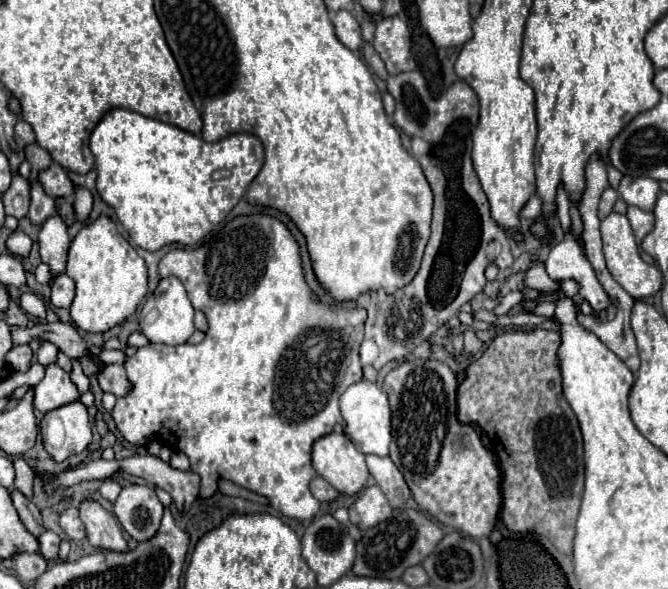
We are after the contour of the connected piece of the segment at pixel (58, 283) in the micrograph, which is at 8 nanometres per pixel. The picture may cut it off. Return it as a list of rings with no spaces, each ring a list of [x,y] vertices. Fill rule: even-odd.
[[[67,274],[55,278],[55,284],[51,288],[51,304],[55,308],[69,308],[73,296],[75,296],[75,282]]]

